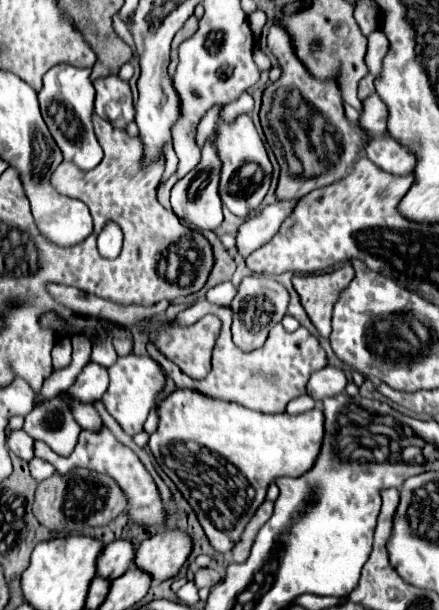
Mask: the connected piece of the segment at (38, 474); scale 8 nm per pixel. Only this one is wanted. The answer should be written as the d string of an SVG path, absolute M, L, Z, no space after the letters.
M32 458L32 460L30 460L30 472L32 472L32 478L34 478L36 482L42 482L42 480L46 480L48 476L52 476L56 470L54 470L52 464L48 464L46 460Z

